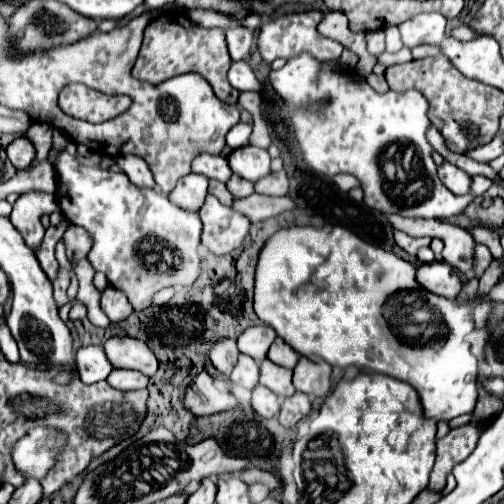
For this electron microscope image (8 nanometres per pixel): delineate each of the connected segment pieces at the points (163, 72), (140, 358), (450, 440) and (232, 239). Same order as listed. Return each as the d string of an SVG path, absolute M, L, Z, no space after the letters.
M167 10L159 14L155 20L151 20L151 24L145 28L143 46L139 50L131 74L137 80L149 84L161 84L173 76L197 72L211 84L219 100L223 100L225 104L235 104L239 90L235 90L227 82L229 66L231 66L231 56L227 52L225 32L221 28L201 28L195 22L191 22L183 10Z
M113 336L105 342L105 354L113 368L129 368L153 376L157 372L157 358L145 342L129 336Z
M465 424L459 428L451 428L447 432L447 436L437 438L437 460L435 460L427 488L431 488L431 490L445 488L447 474L453 470L455 464L459 464L473 452L473 448L479 440L479 434L481 434L481 430L475 424Z
M207 196L199 216L203 220L201 244L217 256L239 248L251 226L247 216L237 212L233 206L221 204L215 196Z

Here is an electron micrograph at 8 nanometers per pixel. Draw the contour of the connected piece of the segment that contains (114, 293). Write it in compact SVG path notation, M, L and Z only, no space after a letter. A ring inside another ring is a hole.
M111 286L101 294L101 308L111 322L121 322L133 312L133 306L129 304L127 296L121 290Z

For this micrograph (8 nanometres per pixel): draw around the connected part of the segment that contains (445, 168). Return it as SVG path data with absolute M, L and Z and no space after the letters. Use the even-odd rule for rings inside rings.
M445 162L443 166L439 166L439 176L441 176L441 182L457 196L471 192L471 176L461 168Z

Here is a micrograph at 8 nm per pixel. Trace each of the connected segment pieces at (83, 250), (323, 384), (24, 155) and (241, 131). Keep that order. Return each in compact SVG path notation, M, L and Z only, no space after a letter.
M71 224L67 228L67 232L63 234L63 240L65 240L65 248L67 248L67 258L71 262L79 260L81 256L87 256L91 240L89 240L89 234L83 228L77 228L75 224Z
M301 356L293 370L293 386L309 396L327 396L331 390L331 366L319 358Z
M19 136L7 146L7 156L17 170L25 170L35 158L35 146L25 136Z
M239 122L233 130L229 130L229 134L227 134L227 146L235 150L239 146L249 144L249 134L251 134L251 128L247 128L243 122Z

